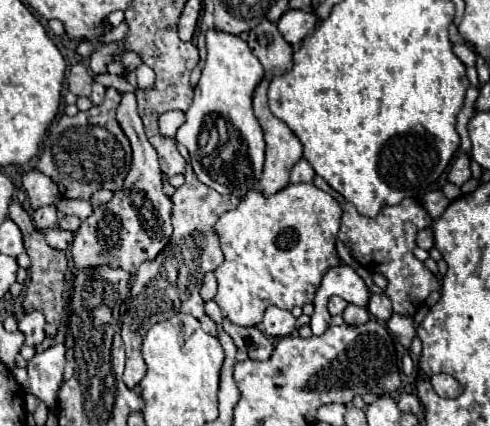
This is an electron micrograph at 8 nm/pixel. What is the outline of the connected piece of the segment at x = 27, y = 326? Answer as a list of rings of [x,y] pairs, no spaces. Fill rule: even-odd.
[[[40,310],[26,312],[18,328],[26,334],[26,344],[38,346],[44,340],[44,314]]]

